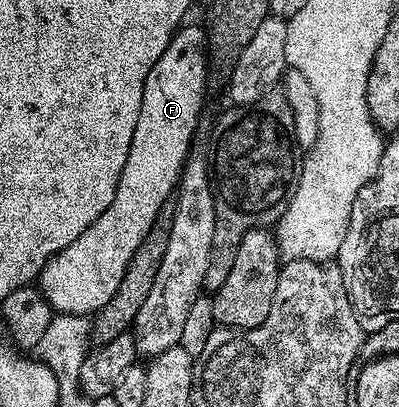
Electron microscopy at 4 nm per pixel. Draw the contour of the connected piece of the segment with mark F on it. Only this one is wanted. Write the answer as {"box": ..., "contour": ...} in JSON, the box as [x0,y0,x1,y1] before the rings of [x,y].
{"box":[38,25,210,316],"contour":[[[181,25],[176,35],[166,44],[166,52],[158,56],[154,68],[144,81],[142,92],[142,108],[138,112],[138,124],[134,124],[134,140],[130,140],[130,152],[126,156],[126,168],[122,168],[122,176],[118,188],[114,192],[114,200],[74,244],[66,244],[62,252],[58,252],[44,265],[38,279],[38,288],[46,296],[56,314],[87,314],[95,316],[102,307],[110,304],[114,292],[118,292],[118,284],[122,284],[122,276],[126,276],[126,268],[138,252],[138,244],[146,240],[146,232],[160,215],[160,209],[169,205],[174,191],[180,182],[184,163],[189,151],[193,149],[192,137],[196,134],[196,125],[200,122],[200,109],[204,106],[204,89],[208,86],[208,70],[210,71],[210,55],[206,45],[206,34],[196,26]]]}

